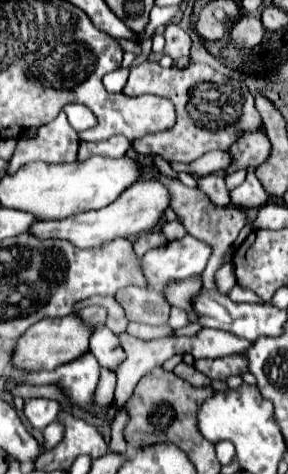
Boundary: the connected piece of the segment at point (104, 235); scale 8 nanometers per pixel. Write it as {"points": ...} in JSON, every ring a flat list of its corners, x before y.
{"points":[[144,179,142,183,136,183,136,187,128,187,128,191,124,191,124,195,120,195,120,199,116,199,108,207,102,207,98,211,84,211,66,219,38,221,30,231,36,231,44,239,68,239,80,249,100,249,102,245,118,237,138,237,142,233,154,231,156,225,160,225,160,221,164,219,164,213,170,207,170,199,170,191,162,181]]}

